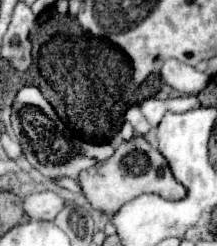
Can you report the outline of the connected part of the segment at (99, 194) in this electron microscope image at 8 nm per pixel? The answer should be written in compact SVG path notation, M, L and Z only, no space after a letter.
M133 137L129 141L123 141L109 159L83 171L79 175L79 185L91 207L109 217L113 217L125 203L141 193L155 193L163 199L173 201L185 197L185 187L175 181L165 157L155 147L151 147L145 137Z

